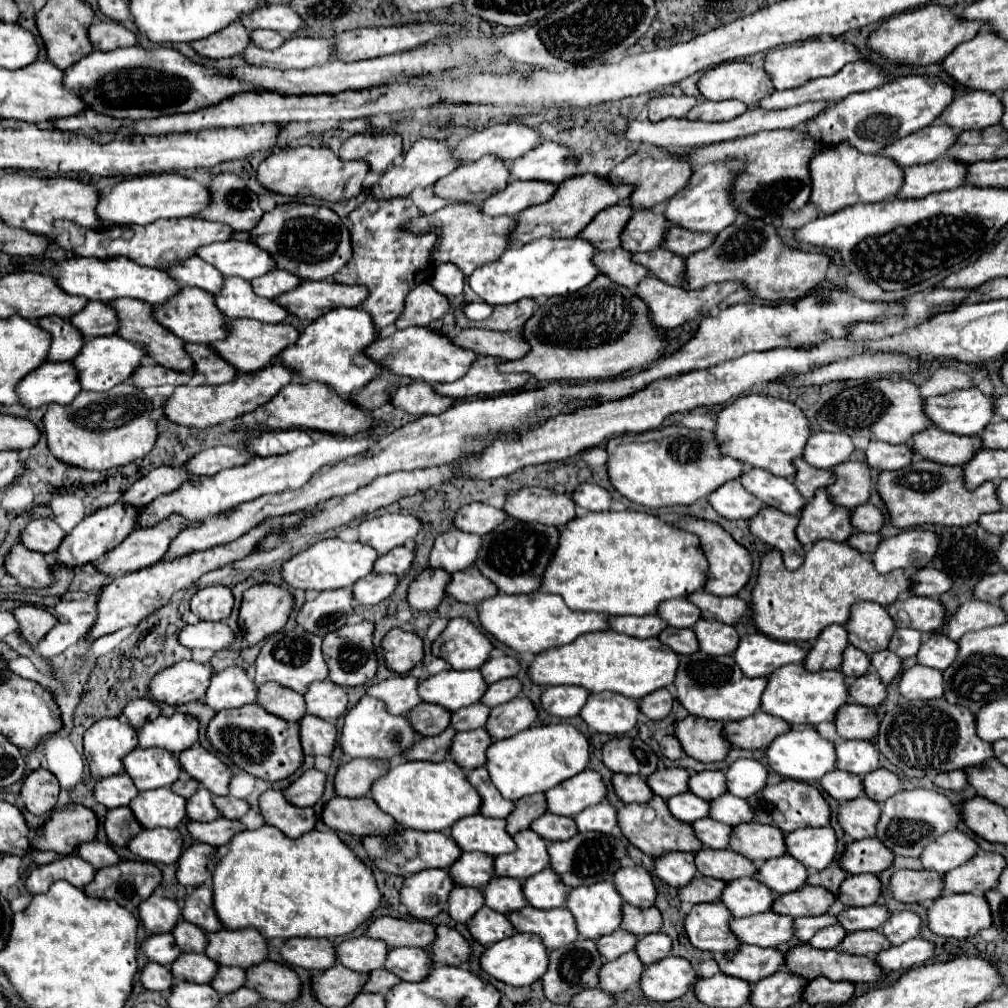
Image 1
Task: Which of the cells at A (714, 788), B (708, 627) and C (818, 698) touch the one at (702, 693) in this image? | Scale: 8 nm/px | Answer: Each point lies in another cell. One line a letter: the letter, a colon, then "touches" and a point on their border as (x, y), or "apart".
A: apart
B: touches (713, 654)
C: touches (762, 693)

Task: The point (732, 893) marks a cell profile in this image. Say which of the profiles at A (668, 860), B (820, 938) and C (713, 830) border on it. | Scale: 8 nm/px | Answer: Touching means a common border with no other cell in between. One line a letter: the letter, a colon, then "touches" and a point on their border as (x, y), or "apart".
A: apart
B: apart
C: apart

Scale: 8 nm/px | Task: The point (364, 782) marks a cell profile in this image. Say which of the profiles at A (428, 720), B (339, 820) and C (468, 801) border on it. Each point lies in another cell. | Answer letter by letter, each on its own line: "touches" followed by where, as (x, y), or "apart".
A: apart
B: touches (351, 797)
C: touches (378, 778)

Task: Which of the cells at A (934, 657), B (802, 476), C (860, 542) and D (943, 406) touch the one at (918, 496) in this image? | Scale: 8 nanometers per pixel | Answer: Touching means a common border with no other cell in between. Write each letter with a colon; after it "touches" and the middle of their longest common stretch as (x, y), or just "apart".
A: apart
B: apart
C: apart
D: apart

